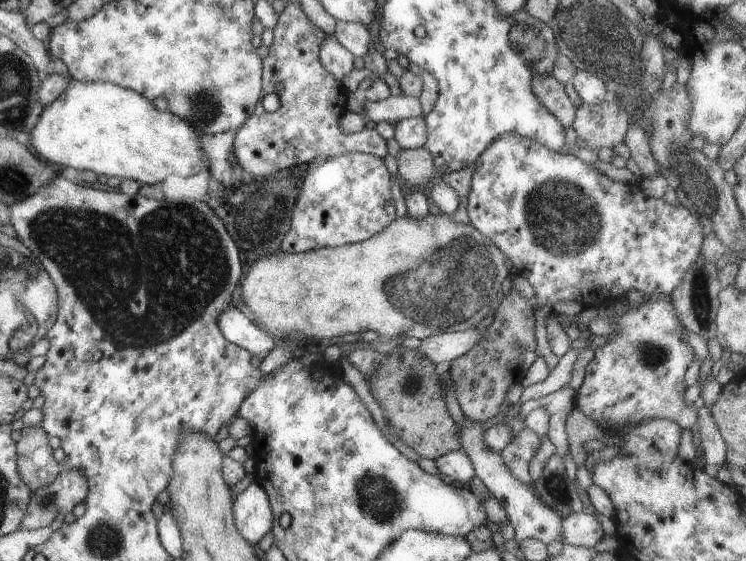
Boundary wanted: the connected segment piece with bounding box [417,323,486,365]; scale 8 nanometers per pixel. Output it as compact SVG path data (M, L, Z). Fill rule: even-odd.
M482 323L465 331L443 332L420 339L417 350L434 365L450 362L477 344L485 336L485 327Z

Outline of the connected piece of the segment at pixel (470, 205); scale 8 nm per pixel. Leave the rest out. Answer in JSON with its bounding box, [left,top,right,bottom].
[467,134,706,307]

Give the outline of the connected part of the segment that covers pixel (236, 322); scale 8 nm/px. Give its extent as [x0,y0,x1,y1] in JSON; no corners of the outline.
[215,304,277,358]

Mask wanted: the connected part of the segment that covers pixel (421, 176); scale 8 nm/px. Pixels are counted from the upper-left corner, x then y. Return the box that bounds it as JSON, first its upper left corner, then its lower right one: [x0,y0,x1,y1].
[396,147,436,188]

